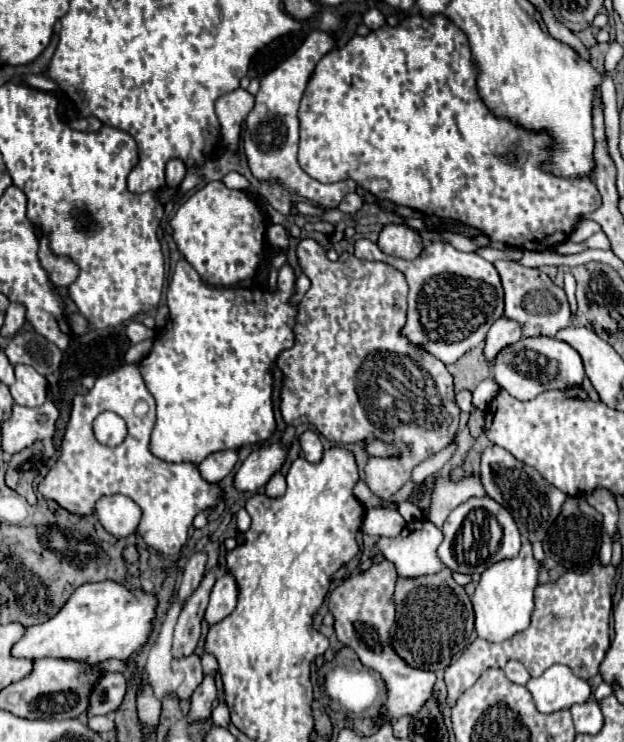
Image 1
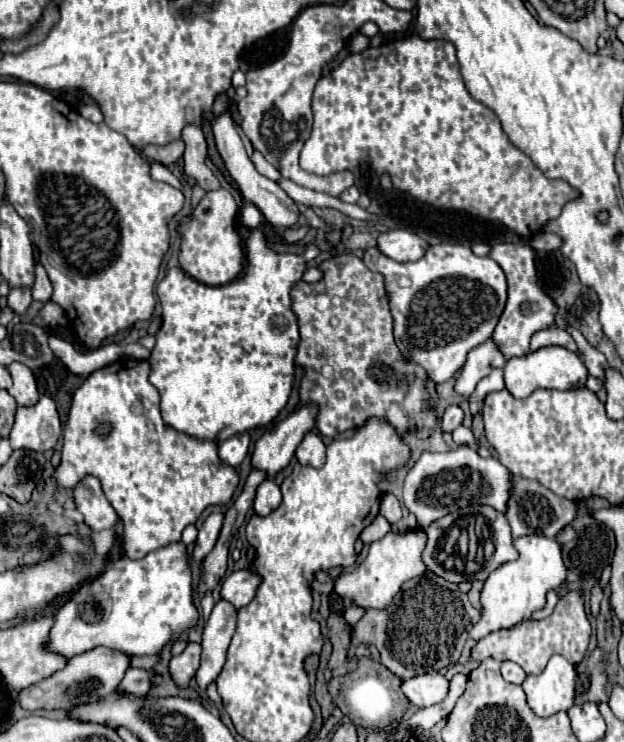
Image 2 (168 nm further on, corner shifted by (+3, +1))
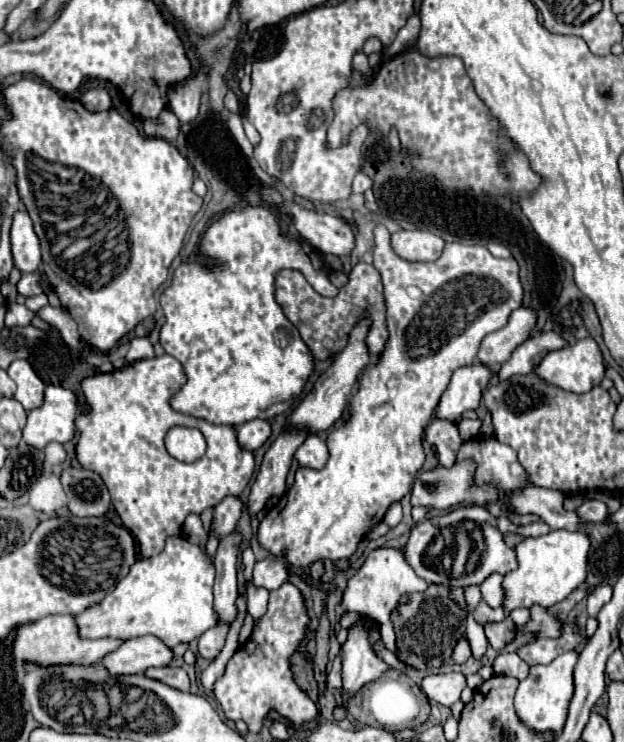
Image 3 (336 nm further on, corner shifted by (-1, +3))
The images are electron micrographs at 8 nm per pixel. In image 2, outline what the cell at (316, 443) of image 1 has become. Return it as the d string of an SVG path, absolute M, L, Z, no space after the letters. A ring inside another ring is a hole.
M308 433L296 449L296 459L300 465L322 467L326 463L326 445L316 433Z

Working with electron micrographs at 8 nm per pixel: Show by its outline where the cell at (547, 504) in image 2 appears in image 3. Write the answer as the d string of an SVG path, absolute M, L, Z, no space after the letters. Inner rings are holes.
M586 501L576 509L576 515L580 519L580 523L588 523L588 521L604 521L606 517L606 505L602 501Z

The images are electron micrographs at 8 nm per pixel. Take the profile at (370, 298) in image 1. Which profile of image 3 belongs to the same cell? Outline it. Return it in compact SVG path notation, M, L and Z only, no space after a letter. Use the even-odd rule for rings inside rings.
M364 261L356 263L350 269L348 283L340 289L340 293L334 299L322 297L320 293L316 293L300 271L280 271L280 275L276 279L276 301L282 305L284 315L296 325L304 343L310 347L314 359L318 359L318 361L326 361L328 357L342 353L342 349L348 345L350 331L364 317L370 319L370 329L366 335L368 353L380 357L384 351L384 345L388 341L384 289L382 289L380 273Z

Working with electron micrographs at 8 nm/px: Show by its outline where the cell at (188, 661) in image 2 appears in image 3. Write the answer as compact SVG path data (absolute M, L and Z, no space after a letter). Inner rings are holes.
M218 625L208 629L200 639L198 639L198 655L204 659L214 659L218 655L218 651L224 645L228 633L228 625Z

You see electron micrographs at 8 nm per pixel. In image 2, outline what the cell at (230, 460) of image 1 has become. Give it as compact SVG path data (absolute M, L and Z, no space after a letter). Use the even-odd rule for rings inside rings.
M238 433L238 435L222 441L218 447L218 453L224 463L238 467L244 461L244 457L248 455L248 449L250 449L250 433Z

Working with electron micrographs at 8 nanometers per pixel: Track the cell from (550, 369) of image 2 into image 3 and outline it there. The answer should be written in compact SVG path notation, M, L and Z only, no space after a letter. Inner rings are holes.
M586 337L582 341L578 341L576 345L568 345L564 349L552 351L548 353L534 369L534 375L542 381L546 381L548 385L556 385L564 391L572 391L572 393L586 393L590 391L594 385L598 385L604 379L604 359L602 353L596 345L594 339Z

